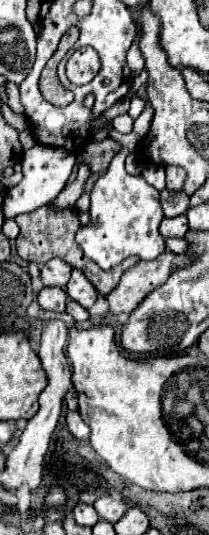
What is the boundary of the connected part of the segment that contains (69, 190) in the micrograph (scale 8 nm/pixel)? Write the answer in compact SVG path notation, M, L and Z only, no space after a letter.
M79 164L79 176L60 192L58 197L50 203L50 206L56 209L73 208L78 198L84 192L87 178L89 178L89 166Z

